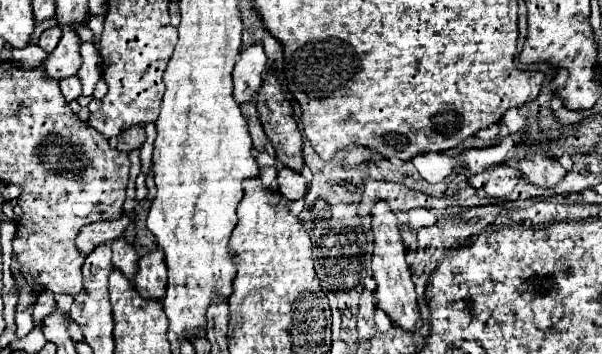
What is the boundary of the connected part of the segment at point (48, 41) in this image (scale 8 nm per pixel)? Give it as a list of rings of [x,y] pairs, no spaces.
[[[53,26],[53,28],[49,28],[49,30],[45,30],[43,34],[41,34],[41,38],[39,38],[39,46],[47,52],[47,54],[51,54],[53,50],[55,50],[55,46],[59,44],[59,40],[61,40],[61,28],[57,28],[57,26]]]

